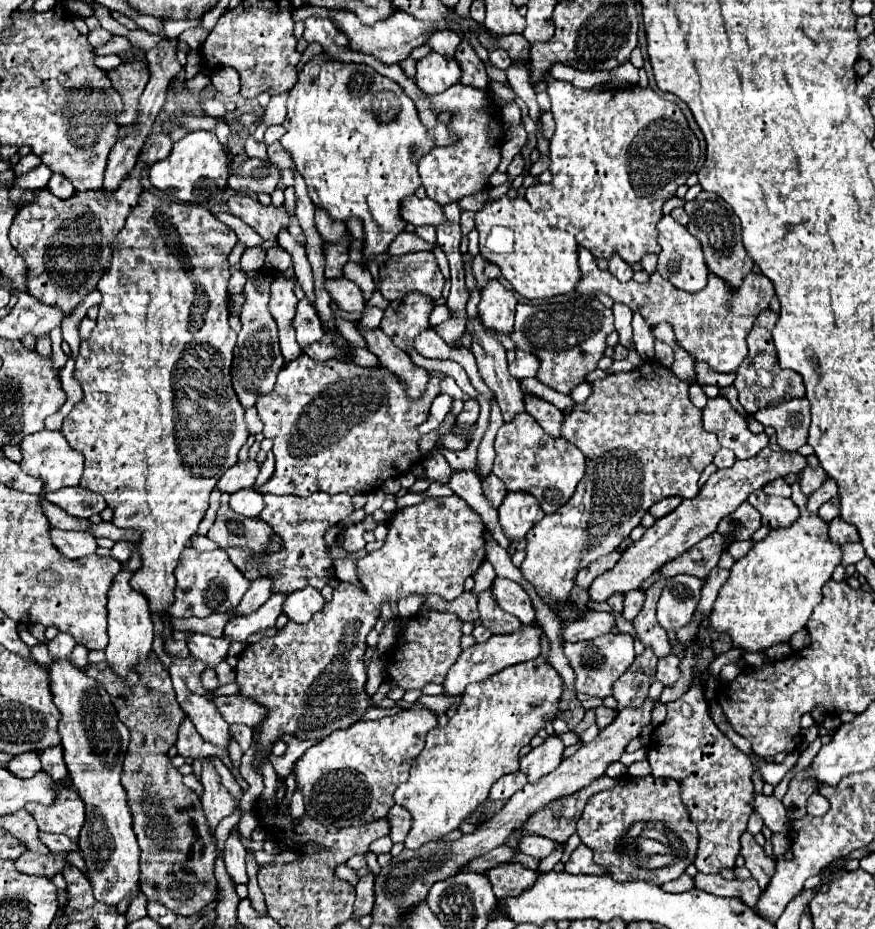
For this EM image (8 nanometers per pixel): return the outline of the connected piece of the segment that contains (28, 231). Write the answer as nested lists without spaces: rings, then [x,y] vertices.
[[[151,134],[143,144],[131,174],[127,174],[121,180],[121,186],[113,192],[97,188],[77,192],[73,198],[61,200],[53,196],[47,186],[35,190],[35,200],[17,210],[9,228],[11,246],[27,264],[25,282],[27,292],[33,298],[47,306],[55,306],[69,316],[79,306],[81,298],[97,288],[97,282],[111,264],[111,242],[123,228],[127,214],[135,208],[143,192],[141,170],[167,158],[171,146],[173,142],[167,134]]]

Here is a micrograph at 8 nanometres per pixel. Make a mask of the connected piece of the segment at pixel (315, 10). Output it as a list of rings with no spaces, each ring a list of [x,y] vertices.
[[[301,6],[301,8],[295,8],[295,20],[305,20],[305,18],[323,18],[323,20],[331,20],[335,24],[335,28],[347,36],[349,40],[349,50],[353,52],[361,52],[361,54],[371,54],[375,56],[377,60],[381,62],[391,62],[391,64],[397,64],[401,60],[405,60],[409,56],[409,52],[415,48],[415,46],[421,46],[425,44],[425,40],[435,32],[435,26],[431,26],[429,22],[419,22],[415,18],[411,18],[409,14],[403,14],[403,12],[395,12],[391,14],[389,18],[381,20],[381,22],[375,22],[373,26],[367,26],[363,22],[359,22],[359,18],[349,12],[349,10],[327,10],[323,6]]]

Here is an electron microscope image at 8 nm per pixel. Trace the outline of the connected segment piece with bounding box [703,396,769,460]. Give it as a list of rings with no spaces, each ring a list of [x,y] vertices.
[[[721,396],[707,400],[707,406],[703,408],[703,428],[717,434],[719,444],[733,450],[741,460],[755,456],[769,442],[765,432],[753,434],[747,420]]]

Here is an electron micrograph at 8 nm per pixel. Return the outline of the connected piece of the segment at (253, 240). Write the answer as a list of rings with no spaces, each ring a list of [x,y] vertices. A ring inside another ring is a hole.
[[[218,213],[215,217],[227,224],[237,235],[240,242],[246,247],[261,246],[266,251],[271,247],[277,247],[278,243],[274,241],[263,241],[263,239],[240,218],[228,213]]]

